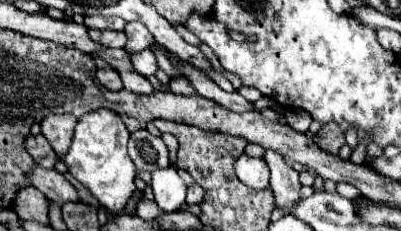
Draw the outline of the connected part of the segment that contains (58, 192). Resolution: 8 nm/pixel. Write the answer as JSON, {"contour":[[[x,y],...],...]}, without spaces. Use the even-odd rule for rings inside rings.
{"contour":[[[37,166],[31,172],[31,184],[45,194],[45,198],[49,198],[51,202],[63,206],[67,202],[81,202],[77,190],[73,188],[71,182],[65,180],[63,174],[59,174],[57,170],[45,170],[41,166]]]}

